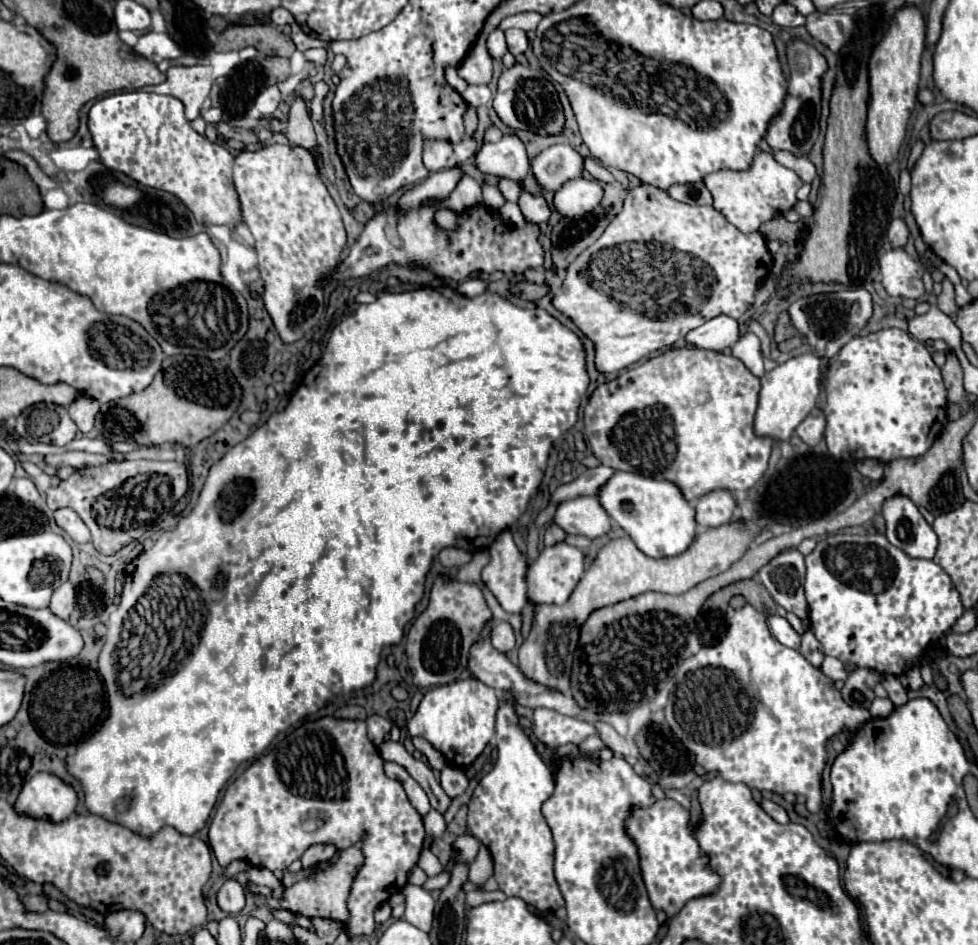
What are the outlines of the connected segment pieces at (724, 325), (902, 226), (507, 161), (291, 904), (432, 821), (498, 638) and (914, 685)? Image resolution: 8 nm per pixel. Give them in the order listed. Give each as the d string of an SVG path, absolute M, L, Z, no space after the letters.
M718 315L686 335L688 345L710 351L724 351L736 345L738 339L740 339L738 323L726 315Z
M892 219L890 229L888 229L888 239L890 239L892 247L904 247L908 237L910 237L910 231L908 231L904 219Z
M504 135L498 143L482 145L476 153L476 165L484 175L508 177L522 185L530 167L526 143L518 135Z
M354 843L346 851L342 851L336 859L336 863L328 865L328 869L318 869L304 881L294 883L292 887L284 887L284 895L278 899L278 903L280 903L280 907L284 907L296 915L304 915L310 919L326 917L326 919L334 919L338 923L348 923L348 919L350 919L348 895L350 895L352 881L354 881L356 873L362 869L362 865L364 865L362 849L358 843Z
M432 809L428 817L424 817L424 827L426 827L426 839L424 839L424 847L430 847L430 841L440 837L446 831L446 819L444 815Z
M496 623L492 627L492 647L496 651L502 651L502 653L508 653L516 647L516 641L514 641L514 633L512 633L512 627L508 623Z
M914 665L914 667L910 667L906 671L906 683L908 683L908 689L912 689L912 691L918 691L924 685L924 681L920 677L920 667L918 665Z

